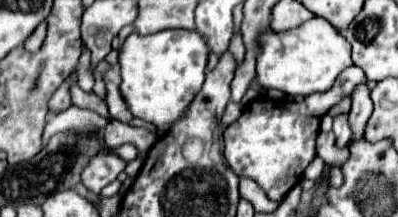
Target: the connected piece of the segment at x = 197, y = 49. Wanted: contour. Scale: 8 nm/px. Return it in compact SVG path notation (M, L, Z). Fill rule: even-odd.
M167 29L147 37L131 33L119 49L121 93L131 113L155 125L159 135L171 131L203 85L207 59L209 45L195 29Z

